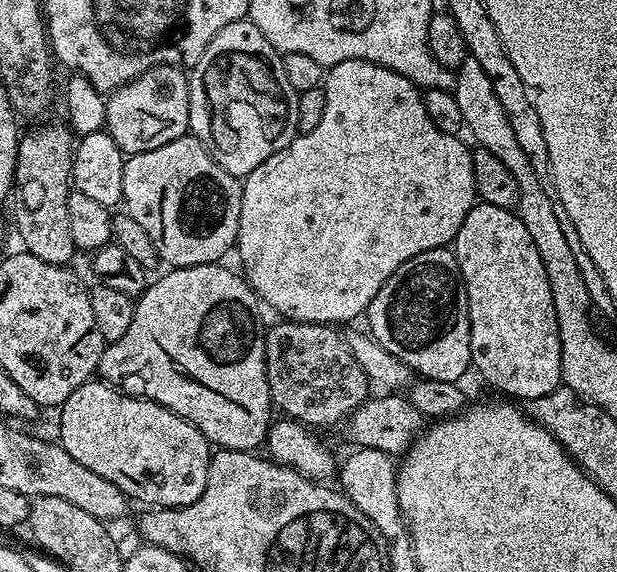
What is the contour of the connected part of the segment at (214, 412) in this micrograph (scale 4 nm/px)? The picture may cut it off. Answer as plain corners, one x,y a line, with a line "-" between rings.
210,262
200,266
180,266
168,269
166,271
168,274
161,275
156,282
154,279
148,285
147,291
137,299
133,320
130,322
128,330
125,331
125,336
121,336
121,340
108,342
104,345
97,374
100,379
111,384
119,384
122,378
131,378
135,374
136,380
143,382
142,397
148,398
150,402
156,402
165,408
169,408
174,414
181,416
189,424
196,426
207,437
212,447
255,452
266,443
267,432
273,421
273,415
271,415
273,403
271,389
267,383
267,361
265,360
265,325
263,326
262,320
259,319
260,299
252,290
250,282
242,273
236,272
234,274
229,267
223,265
227,264

